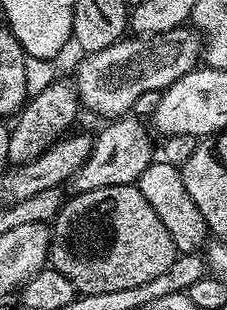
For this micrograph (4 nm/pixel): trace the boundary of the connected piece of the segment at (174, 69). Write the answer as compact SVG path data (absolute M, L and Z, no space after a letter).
M180 28L148 34L127 36L96 54L88 54L75 70L73 85L79 101L95 114L104 114L104 119L134 111L137 96L145 92L160 92L200 65L204 39L194 29Z

